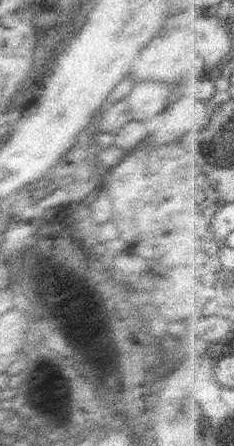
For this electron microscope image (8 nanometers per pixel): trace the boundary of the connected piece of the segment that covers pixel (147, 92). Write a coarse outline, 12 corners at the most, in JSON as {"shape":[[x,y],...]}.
{"shape":[[136,84],[132,120],[150,120],[168,106],[170,88]]}

